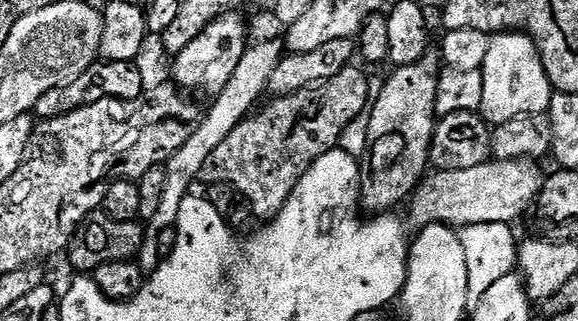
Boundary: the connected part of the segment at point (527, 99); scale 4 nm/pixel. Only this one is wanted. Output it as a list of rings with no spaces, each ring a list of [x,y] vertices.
[[[520,31],[493,36],[489,40],[480,72],[483,79],[479,112],[490,119],[493,126],[523,118],[530,115],[528,113],[547,114],[554,90],[546,75],[544,60],[533,45],[531,37]]]

